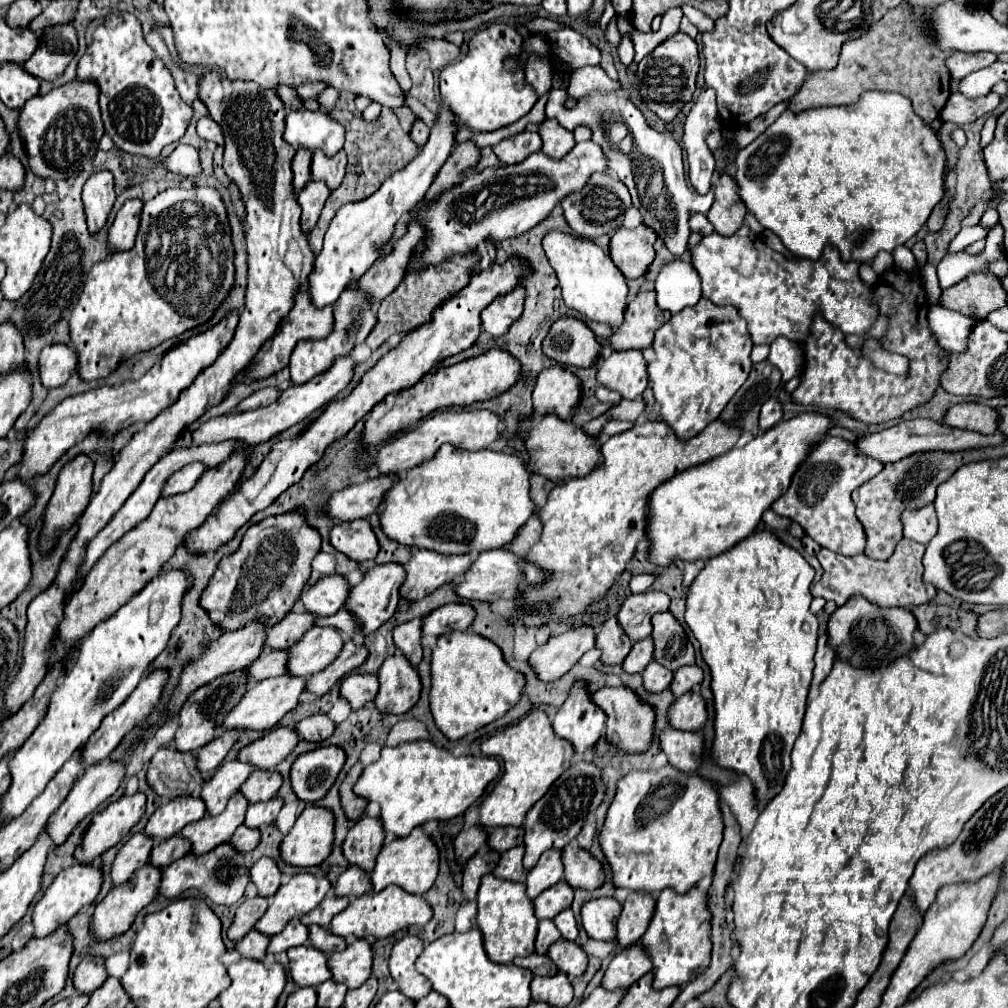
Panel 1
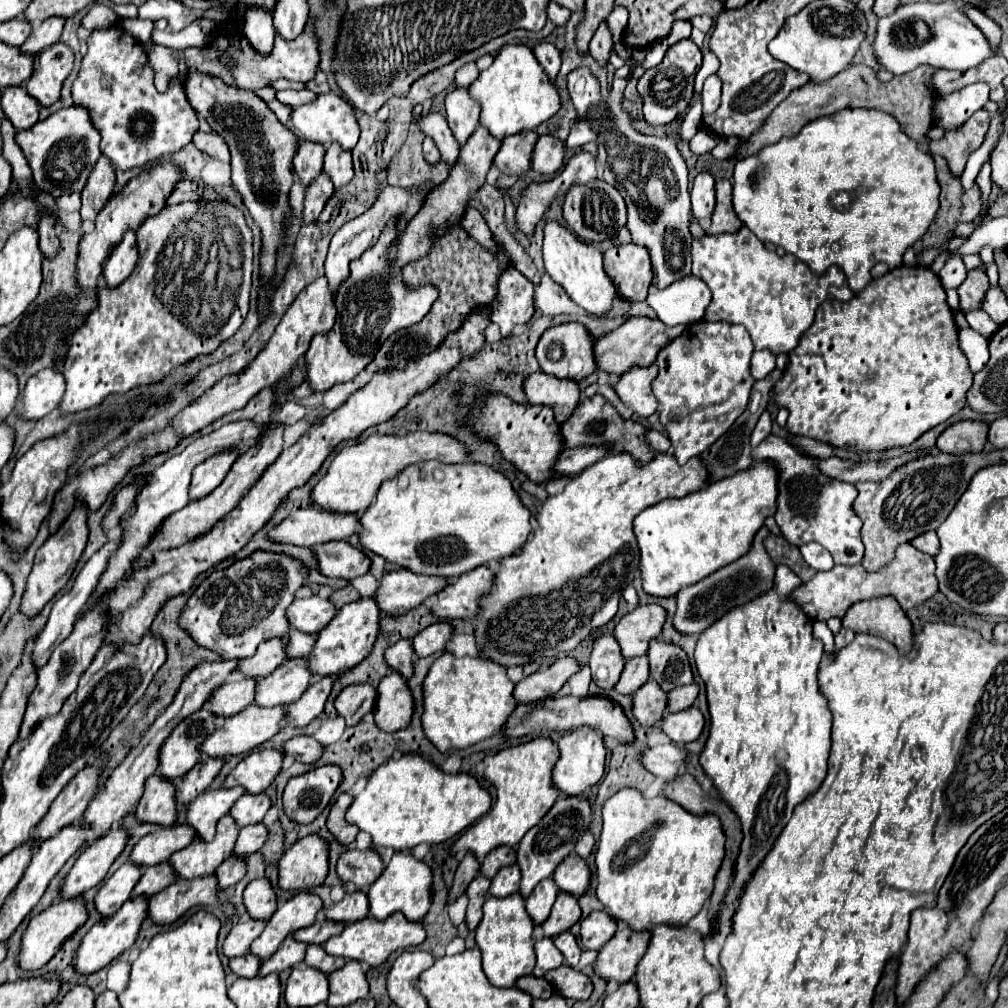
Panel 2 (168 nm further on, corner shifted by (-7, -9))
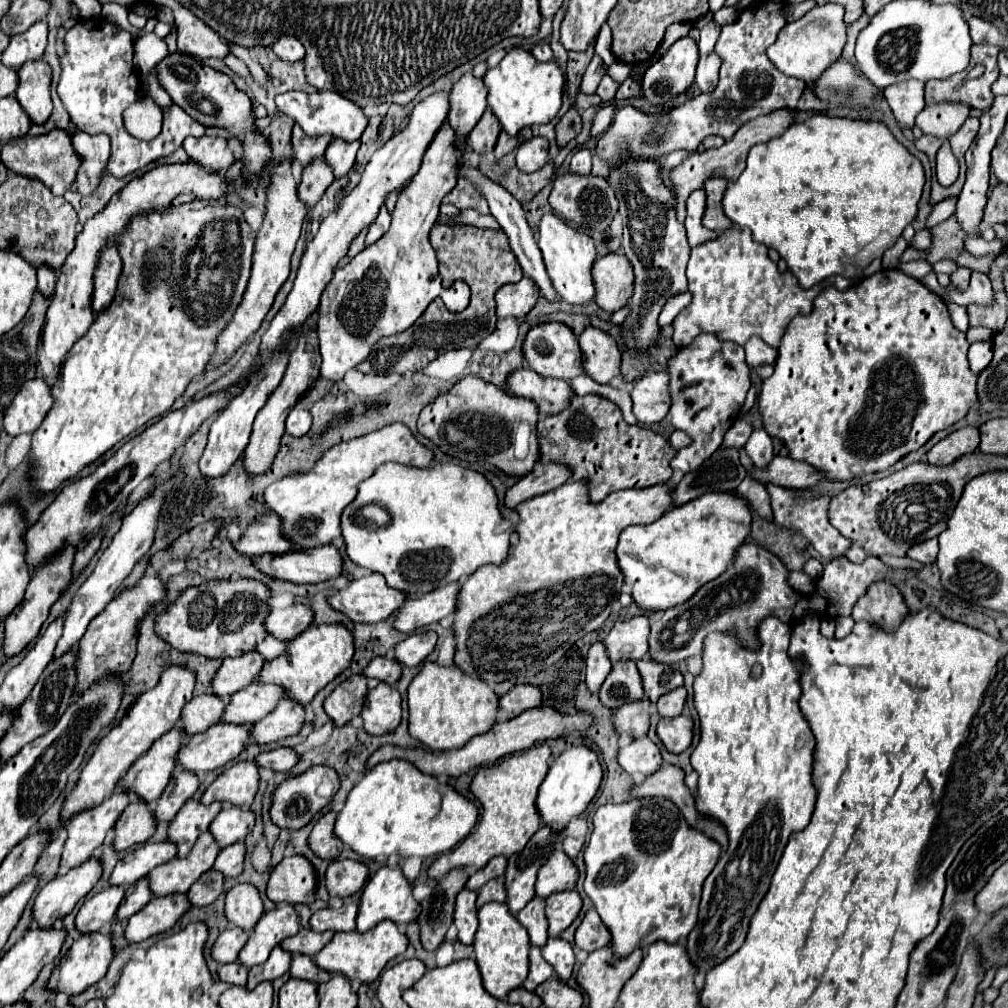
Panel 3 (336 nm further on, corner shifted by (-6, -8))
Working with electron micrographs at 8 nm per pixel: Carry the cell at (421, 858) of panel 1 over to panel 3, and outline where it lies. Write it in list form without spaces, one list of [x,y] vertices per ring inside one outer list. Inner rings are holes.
[[[382,867],[376,871],[376,875],[366,883],[362,897],[360,897],[360,911],[356,917],[356,929],[358,931],[368,931],[374,925],[378,925],[384,919],[392,919],[398,925],[408,925],[412,921],[418,919],[422,907],[420,903],[414,899],[412,895],[412,885],[408,883],[408,879],[402,873],[402,867]]]

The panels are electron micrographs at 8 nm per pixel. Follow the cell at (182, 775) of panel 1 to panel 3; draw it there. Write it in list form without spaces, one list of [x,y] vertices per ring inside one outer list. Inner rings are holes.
[[[132,799],[132,803],[126,807],[126,811],[120,815],[116,823],[114,847],[122,851],[136,843],[144,843],[154,835],[154,831],[156,831],[156,817],[150,805],[146,805],[146,801],[142,799],[138,799],[136,803]]]

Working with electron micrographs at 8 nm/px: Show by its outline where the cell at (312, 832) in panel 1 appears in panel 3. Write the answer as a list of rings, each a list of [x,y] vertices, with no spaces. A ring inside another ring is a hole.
[[[302,855],[284,857],[270,873],[266,895],[274,903],[312,903],[316,899],[314,865]]]

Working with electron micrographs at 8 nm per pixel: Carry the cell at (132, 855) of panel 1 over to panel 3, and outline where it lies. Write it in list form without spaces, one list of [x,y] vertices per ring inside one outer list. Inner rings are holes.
[[[110,885],[92,899],[86,899],[76,915],[76,927],[82,933],[102,931],[104,927],[108,927],[118,911],[124,891],[126,891],[124,885]]]

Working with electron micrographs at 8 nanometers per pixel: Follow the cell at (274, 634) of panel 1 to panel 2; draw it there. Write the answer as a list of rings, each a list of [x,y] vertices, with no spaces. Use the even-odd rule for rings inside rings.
[[[273,638],[263,644],[259,644],[255,656],[243,658],[237,664],[237,670],[247,676],[247,678],[263,678],[269,676],[279,664],[285,662],[285,640],[283,638]]]

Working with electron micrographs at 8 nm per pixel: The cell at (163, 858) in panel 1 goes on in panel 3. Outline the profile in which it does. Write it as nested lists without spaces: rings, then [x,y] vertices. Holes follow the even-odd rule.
[[[142,877],[134,885],[128,887],[128,891],[126,891],[126,895],[124,895],[124,899],[122,899],[120,907],[118,907],[118,919],[124,921],[130,915],[138,913],[150,899],[152,899],[150,881],[148,881],[148,877]]]

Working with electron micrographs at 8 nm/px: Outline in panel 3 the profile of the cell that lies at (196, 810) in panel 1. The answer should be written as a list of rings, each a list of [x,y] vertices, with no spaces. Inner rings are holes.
[[[146,841],[144,845],[126,853],[126,857],[114,867],[110,883],[112,885],[130,885],[130,883],[138,881],[140,877],[146,877],[154,867],[174,859],[176,853],[178,851],[172,841],[162,841],[162,843]]]

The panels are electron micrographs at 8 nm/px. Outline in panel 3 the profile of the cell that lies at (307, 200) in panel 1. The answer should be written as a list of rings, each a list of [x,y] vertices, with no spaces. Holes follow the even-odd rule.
[[[314,159],[302,173],[302,183],[298,185],[298,199],[306,207],[314,207],[324,195],[324,191],[332,185],[332,181],[334,173],[326,159]]]

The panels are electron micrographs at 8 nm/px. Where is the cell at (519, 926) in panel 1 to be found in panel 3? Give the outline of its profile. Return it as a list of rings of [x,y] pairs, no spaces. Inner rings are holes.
[[[506,903],[482,905],[478,911],[478,919],[480,925],[472,945],[476,953],[476,963],[482,973],[484,989],[496,999],[504,999],[514,987],[520,987],[528,975],[530,939],[526,935],[526,929],[516,921],[516,917],[510,913]]]

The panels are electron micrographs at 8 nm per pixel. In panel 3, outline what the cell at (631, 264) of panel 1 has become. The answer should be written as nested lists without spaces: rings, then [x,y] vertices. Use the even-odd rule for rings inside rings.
[[[608,253],[598,257],[594,263],[594,285],[596,285],[596,303],[614,313],[620,307],[628,305],[634,293],[634,267],[620,253]]]

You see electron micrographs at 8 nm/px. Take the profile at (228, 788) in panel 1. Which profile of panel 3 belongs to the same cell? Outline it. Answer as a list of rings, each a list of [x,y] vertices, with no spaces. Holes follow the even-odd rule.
[[[188,799],[178,815],[168,825],[168,839],[178,845],[178,857],[186,857],[194,847],[198,835],[206,831],[212,819],[220,813],[224,803],[210,803],[204,805],[200,801]]]

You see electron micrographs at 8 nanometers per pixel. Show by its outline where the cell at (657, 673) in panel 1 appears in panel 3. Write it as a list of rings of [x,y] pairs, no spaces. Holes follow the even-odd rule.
[[[650,699],[630,701],[614,713],[614,725],[618,733],[630,733],[634,739],[648,733],[650,727]]]

